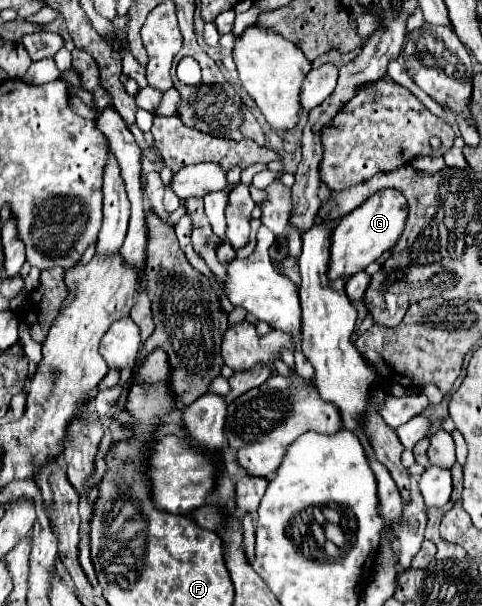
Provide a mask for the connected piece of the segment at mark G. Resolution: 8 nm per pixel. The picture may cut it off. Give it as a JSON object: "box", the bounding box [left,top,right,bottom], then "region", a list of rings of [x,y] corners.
{"box":[329,189,407,277],"region":[[[381,189],[375,195],[371,195],[363,205],[343,215],[331,235],[329,277],[351,277],[357,271],[365,269],[369,263],[377,261],[383,253],[391,251],[393,243],[397,243],[397,237],[401,237],[401,231],[405,229],[407,213],[407,199],[397,189]]]}

